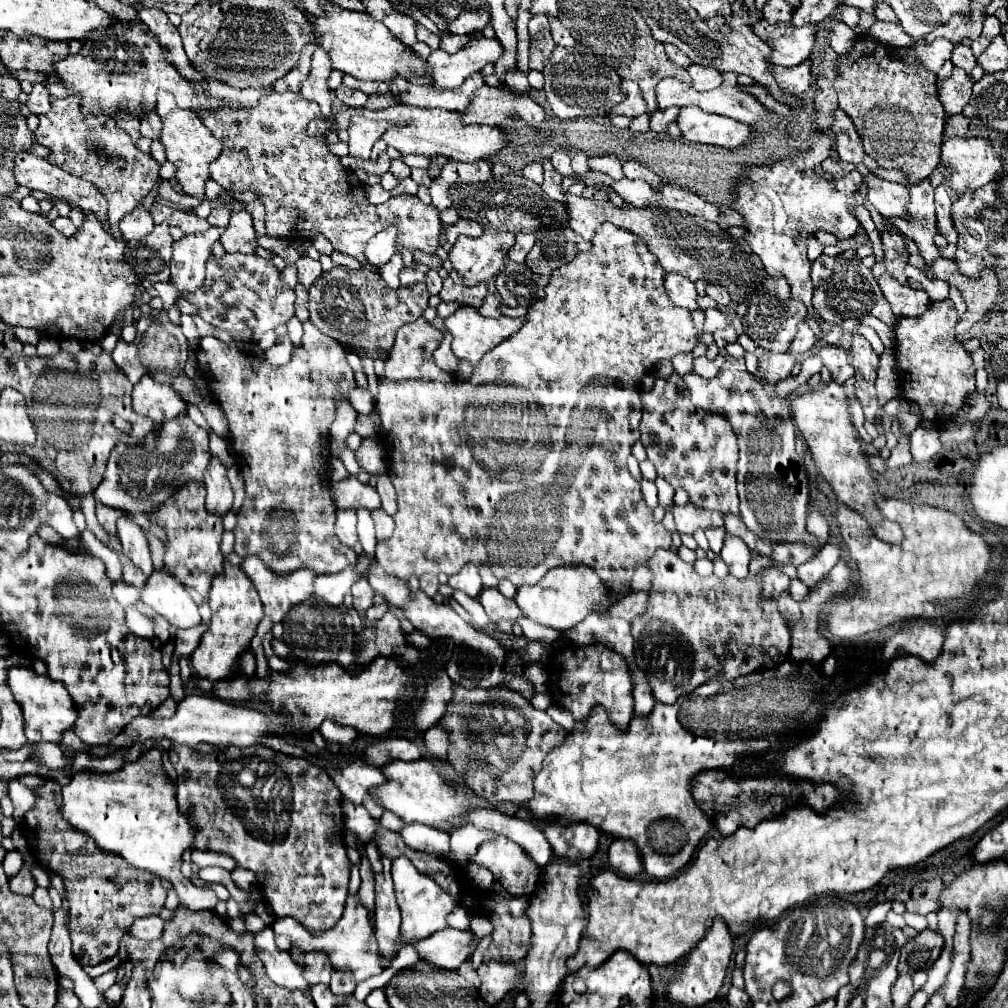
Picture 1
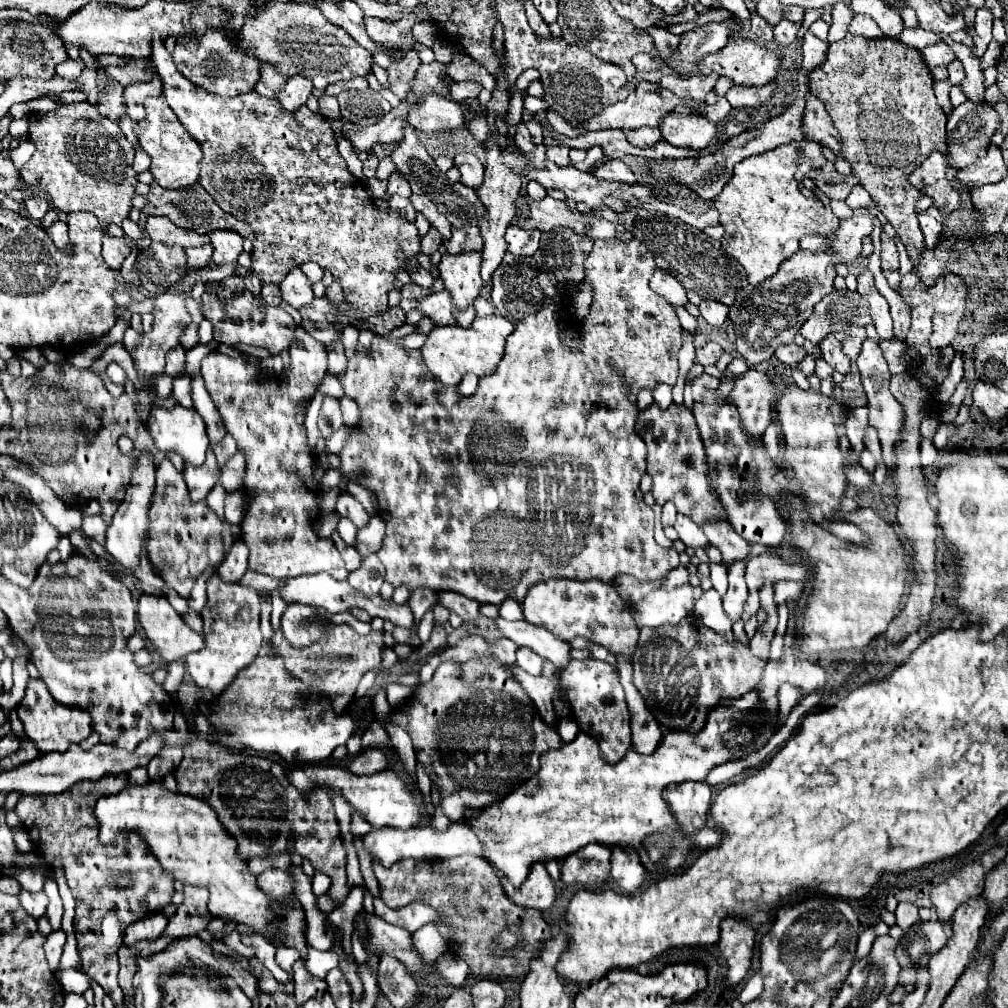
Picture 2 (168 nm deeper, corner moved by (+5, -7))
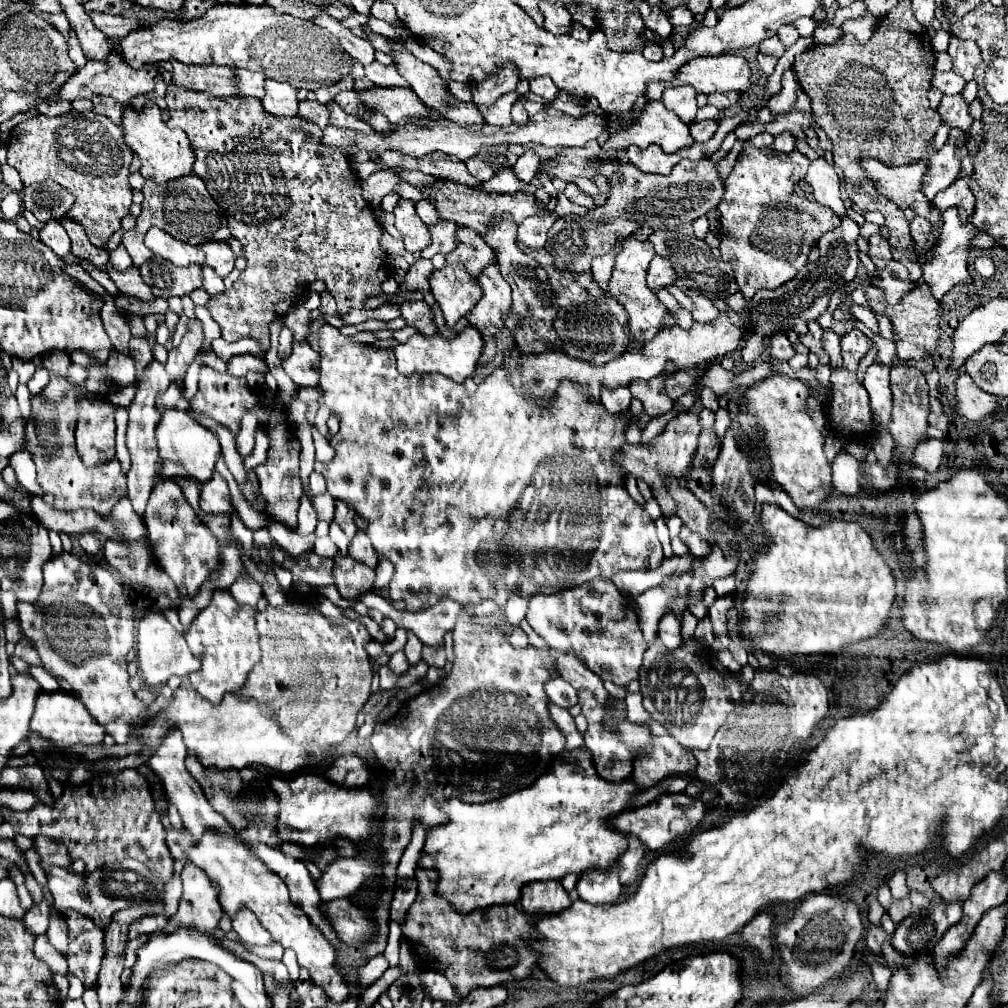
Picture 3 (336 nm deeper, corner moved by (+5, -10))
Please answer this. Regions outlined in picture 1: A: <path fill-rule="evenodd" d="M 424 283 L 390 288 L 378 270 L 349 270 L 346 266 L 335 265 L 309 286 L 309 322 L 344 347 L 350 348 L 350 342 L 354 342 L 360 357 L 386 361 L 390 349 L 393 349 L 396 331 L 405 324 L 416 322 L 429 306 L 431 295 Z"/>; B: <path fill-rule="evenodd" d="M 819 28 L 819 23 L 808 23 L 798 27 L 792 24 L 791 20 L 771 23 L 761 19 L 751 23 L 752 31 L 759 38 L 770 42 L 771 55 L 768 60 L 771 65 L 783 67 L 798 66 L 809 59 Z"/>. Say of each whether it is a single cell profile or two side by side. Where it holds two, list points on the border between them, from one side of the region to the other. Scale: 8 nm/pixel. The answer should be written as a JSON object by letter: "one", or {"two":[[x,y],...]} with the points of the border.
{"A":"one","B":"one"}

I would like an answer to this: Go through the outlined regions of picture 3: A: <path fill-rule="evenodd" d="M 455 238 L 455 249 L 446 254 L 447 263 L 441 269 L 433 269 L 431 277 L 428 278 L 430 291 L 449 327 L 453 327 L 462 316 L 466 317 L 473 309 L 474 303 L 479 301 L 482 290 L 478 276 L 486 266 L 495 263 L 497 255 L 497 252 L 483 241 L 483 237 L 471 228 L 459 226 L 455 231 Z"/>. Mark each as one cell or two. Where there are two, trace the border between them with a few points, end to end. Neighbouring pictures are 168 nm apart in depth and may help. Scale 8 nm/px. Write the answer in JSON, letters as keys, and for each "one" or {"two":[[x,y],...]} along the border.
{"A":{"two":[[447,263],[460,263],[477,278]]}}

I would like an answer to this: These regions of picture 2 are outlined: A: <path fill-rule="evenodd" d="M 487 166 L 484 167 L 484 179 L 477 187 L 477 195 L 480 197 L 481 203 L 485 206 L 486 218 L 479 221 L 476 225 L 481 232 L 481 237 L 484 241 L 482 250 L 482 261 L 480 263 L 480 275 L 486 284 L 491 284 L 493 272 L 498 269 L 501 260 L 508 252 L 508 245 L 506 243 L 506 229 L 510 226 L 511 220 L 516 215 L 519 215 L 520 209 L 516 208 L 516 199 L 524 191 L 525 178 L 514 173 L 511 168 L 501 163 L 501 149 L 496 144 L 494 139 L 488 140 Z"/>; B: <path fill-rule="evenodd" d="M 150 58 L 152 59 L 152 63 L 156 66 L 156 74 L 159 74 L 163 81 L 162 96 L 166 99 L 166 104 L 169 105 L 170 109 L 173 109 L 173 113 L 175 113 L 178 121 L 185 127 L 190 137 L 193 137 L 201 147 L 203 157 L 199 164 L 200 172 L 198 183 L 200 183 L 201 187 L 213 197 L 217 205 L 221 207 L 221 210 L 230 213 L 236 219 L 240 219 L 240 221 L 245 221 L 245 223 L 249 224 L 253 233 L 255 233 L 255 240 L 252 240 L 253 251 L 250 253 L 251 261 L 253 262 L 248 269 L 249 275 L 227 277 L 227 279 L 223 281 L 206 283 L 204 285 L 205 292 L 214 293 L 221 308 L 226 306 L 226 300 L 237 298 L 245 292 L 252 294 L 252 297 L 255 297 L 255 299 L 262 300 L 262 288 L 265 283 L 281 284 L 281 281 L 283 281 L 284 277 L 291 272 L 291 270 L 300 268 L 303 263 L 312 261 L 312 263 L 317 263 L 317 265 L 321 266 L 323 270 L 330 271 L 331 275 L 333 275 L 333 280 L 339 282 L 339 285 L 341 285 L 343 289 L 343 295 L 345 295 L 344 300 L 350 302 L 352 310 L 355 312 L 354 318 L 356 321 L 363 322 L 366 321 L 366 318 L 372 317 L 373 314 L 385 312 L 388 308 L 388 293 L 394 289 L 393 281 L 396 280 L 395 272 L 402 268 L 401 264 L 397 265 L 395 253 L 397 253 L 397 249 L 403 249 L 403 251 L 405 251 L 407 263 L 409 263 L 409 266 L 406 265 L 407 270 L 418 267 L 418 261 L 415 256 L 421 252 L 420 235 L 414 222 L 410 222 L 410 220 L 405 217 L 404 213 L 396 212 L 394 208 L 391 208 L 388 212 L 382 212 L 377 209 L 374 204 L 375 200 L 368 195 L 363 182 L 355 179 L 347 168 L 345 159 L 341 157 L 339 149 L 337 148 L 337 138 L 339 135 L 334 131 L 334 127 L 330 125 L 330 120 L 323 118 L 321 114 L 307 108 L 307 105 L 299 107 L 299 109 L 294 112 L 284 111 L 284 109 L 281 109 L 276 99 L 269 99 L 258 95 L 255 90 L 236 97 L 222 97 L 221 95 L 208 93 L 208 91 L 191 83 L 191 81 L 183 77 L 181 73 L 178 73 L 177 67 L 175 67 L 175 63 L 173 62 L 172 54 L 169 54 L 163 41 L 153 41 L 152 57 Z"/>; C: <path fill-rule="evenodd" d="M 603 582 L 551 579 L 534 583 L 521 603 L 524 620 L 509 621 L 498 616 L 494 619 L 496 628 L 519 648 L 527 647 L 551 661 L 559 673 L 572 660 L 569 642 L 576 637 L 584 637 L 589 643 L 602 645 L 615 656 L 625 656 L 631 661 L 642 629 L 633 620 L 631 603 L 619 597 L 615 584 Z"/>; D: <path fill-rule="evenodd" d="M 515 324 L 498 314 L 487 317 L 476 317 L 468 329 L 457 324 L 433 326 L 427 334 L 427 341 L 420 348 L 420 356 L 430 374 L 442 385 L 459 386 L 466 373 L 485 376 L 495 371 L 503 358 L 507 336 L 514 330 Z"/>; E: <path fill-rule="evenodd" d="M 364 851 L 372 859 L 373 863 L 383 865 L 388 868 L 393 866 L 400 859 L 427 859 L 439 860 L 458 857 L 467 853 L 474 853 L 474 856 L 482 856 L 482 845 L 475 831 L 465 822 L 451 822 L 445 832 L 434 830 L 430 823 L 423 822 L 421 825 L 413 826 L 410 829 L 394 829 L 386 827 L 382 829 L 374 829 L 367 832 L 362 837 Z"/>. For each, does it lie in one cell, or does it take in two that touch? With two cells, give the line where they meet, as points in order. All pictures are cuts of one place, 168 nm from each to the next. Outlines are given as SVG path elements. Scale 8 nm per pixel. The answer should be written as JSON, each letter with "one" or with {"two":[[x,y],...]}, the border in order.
{"A":"one","B":"one","C":{"two":[[524,620],[526,619],[537,626],[543,626],[556,636],[569,641]]},"D":"one","E":"one"}

